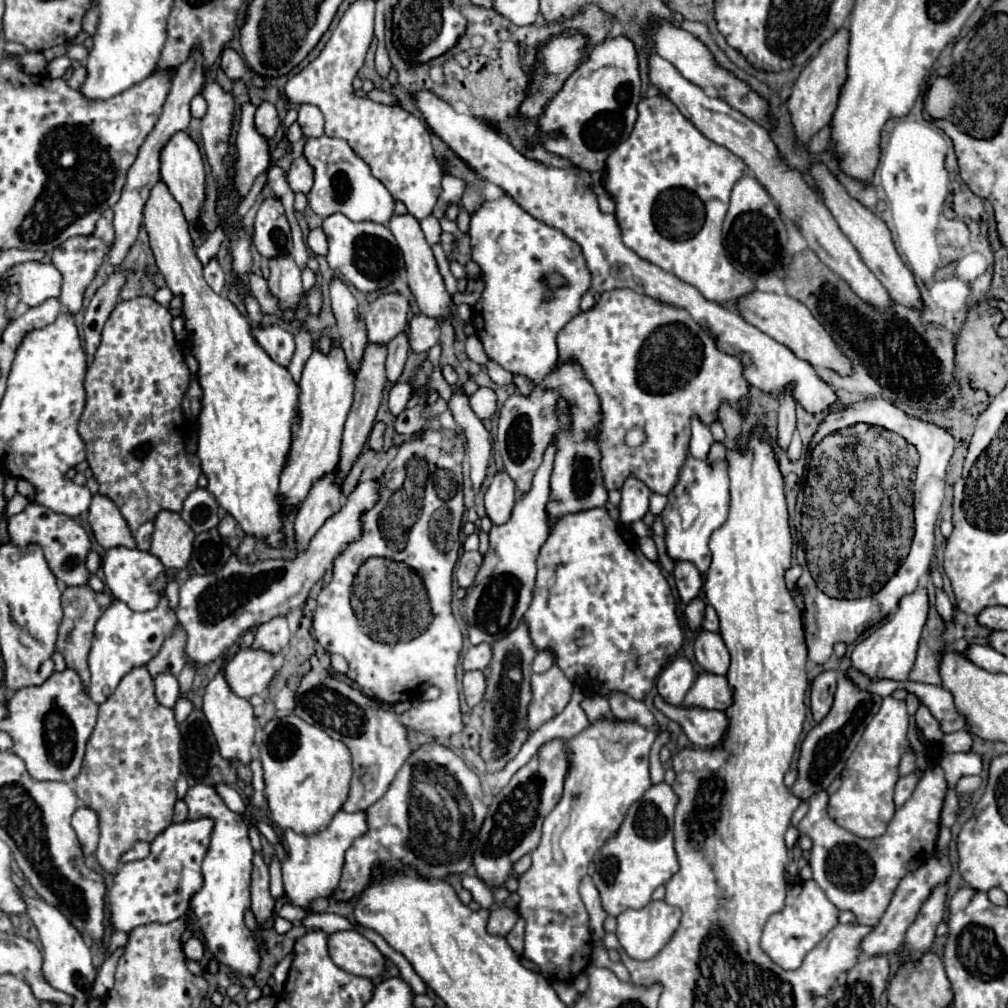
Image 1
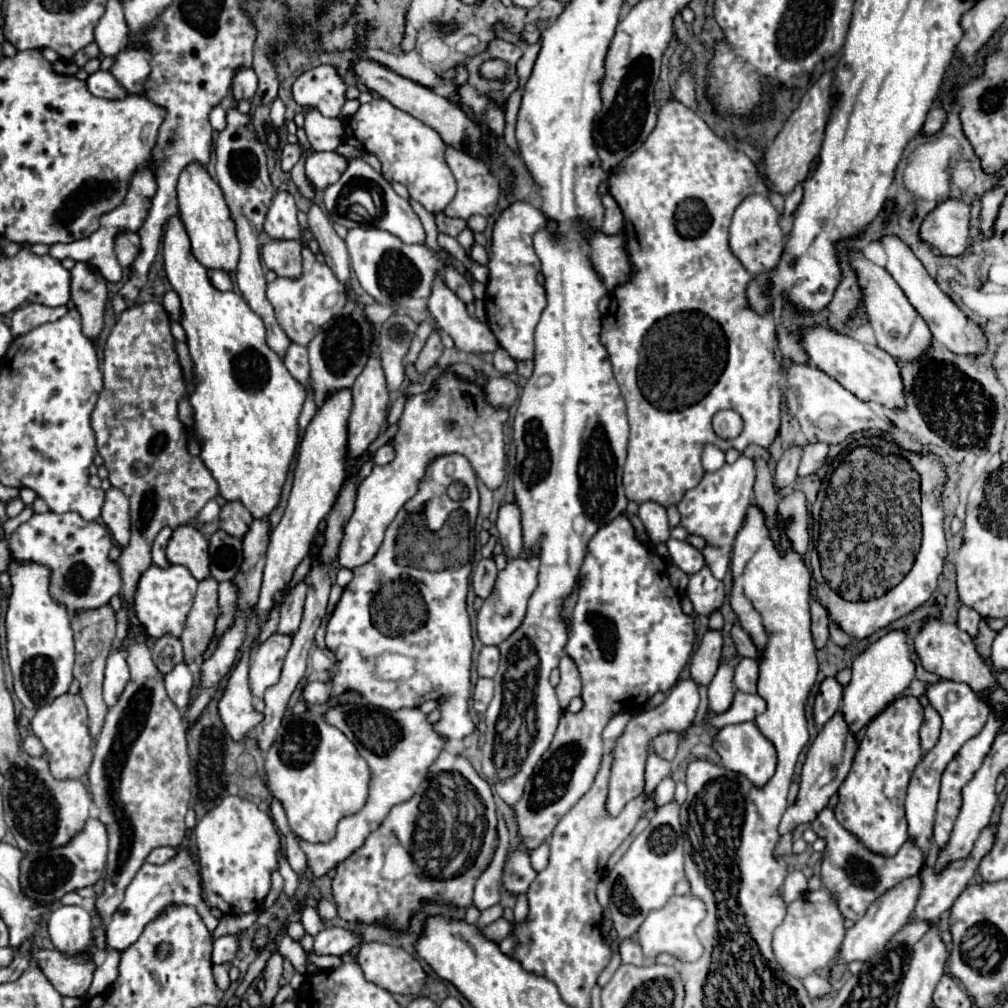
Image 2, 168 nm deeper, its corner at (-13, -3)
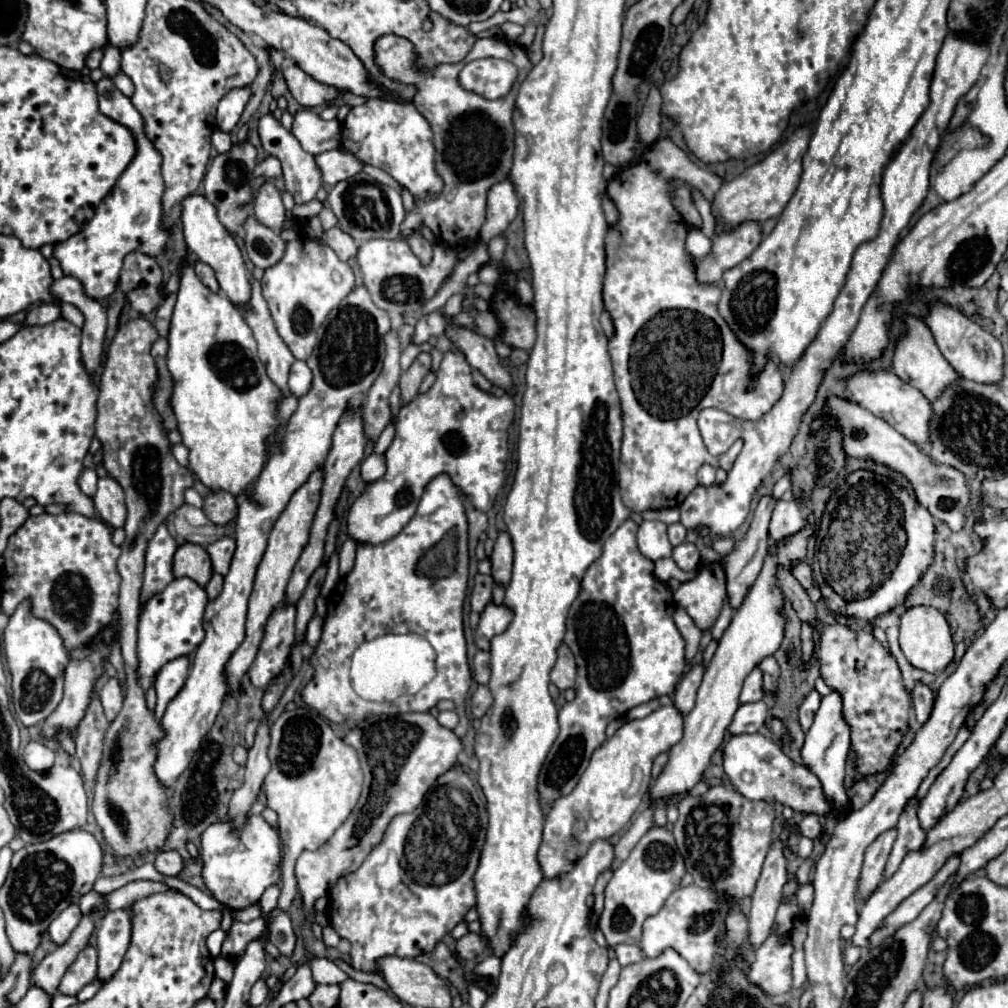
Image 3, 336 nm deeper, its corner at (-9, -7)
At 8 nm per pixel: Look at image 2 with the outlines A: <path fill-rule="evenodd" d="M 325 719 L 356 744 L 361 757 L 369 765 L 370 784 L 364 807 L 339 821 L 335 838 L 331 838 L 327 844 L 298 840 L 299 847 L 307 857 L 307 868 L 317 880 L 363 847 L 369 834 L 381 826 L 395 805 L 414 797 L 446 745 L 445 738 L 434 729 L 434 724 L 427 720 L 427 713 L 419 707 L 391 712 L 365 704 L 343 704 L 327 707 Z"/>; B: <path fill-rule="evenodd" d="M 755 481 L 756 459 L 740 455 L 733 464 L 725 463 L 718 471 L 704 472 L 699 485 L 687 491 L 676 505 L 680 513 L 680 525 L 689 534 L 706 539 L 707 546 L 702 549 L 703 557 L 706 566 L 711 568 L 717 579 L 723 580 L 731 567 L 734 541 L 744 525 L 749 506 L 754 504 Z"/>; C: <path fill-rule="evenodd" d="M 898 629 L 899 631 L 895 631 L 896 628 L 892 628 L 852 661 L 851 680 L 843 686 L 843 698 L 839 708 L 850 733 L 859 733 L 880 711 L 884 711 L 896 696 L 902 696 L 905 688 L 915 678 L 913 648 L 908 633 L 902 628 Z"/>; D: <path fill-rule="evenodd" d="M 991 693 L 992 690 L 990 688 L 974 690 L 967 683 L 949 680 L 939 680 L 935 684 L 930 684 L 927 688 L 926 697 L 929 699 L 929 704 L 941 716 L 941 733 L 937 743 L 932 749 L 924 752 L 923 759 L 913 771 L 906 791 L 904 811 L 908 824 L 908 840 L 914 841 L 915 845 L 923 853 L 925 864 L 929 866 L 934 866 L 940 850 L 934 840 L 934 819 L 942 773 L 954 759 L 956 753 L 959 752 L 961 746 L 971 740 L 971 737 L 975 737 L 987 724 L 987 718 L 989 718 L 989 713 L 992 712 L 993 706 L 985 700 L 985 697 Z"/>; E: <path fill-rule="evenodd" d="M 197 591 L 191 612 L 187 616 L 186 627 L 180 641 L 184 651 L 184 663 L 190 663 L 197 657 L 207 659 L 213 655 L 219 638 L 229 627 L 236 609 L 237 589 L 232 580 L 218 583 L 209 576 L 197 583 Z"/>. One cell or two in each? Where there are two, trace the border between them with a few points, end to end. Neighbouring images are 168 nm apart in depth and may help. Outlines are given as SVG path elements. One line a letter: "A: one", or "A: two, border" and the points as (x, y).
A: one
B: one
C: one
D: one
E: two, border (220, 583), (217, 588), (219, 614), (215, 622), (215, 630), (203, 655)

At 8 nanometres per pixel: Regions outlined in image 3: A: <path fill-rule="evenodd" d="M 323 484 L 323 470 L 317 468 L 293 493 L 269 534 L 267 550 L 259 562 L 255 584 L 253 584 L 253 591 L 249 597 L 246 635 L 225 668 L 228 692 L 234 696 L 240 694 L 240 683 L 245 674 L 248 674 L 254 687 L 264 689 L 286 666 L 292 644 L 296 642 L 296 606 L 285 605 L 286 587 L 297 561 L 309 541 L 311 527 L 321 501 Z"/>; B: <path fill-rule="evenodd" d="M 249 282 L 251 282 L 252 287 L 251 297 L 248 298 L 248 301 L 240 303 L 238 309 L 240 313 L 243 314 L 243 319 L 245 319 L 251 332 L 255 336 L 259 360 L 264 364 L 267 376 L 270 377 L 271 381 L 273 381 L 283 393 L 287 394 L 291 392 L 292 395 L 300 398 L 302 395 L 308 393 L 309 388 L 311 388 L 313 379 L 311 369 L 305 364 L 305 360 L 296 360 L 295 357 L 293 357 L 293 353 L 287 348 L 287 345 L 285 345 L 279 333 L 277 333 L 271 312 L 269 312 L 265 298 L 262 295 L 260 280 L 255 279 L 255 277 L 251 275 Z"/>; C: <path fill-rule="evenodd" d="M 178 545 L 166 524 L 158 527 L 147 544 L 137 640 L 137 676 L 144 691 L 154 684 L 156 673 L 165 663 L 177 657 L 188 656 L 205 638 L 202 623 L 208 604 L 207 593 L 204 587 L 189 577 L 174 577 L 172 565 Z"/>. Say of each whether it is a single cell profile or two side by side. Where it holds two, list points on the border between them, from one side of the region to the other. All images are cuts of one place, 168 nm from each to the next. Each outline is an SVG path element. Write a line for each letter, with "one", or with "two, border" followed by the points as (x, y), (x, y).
A: two, border (283, 602), (272, 611), (264, 624), (263, 636), (252, 663), (248, 667), (248, 673)
B: two, border (295, 359), (290, 365), (287, 377), (289, 391)
C: two, border (176, 578), (173, 578), (160, 591), (150, 596), (142, 604)

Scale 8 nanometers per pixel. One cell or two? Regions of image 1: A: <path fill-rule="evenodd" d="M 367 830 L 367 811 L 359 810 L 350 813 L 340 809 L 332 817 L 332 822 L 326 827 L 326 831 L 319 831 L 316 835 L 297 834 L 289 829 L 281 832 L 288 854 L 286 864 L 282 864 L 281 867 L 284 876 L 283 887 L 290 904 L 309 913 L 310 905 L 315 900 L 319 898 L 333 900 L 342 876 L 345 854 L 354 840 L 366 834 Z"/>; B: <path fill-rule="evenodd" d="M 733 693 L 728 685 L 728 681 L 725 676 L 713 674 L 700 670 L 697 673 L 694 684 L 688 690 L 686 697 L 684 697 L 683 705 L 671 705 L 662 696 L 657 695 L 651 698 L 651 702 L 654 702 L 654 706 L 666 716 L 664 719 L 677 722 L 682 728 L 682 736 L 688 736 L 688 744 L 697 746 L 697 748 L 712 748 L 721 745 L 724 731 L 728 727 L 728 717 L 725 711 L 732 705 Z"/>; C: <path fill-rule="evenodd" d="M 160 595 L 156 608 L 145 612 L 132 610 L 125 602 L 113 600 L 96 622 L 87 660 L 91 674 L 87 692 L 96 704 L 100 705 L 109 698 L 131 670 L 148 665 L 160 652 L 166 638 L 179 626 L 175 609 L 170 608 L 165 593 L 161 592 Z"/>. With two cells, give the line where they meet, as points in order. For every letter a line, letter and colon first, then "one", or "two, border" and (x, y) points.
A: one
B: two, border (682, 705), (697, 705), (703, 708), (724, 711)
C: one

